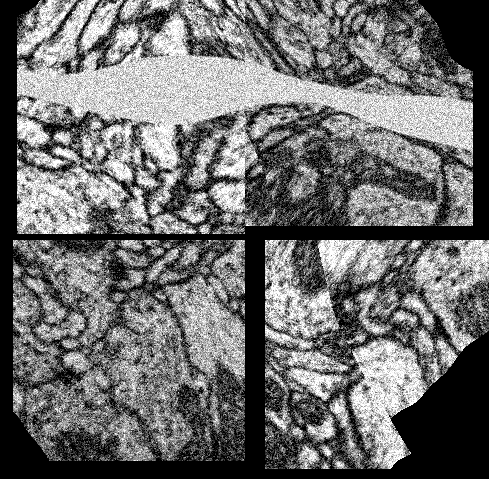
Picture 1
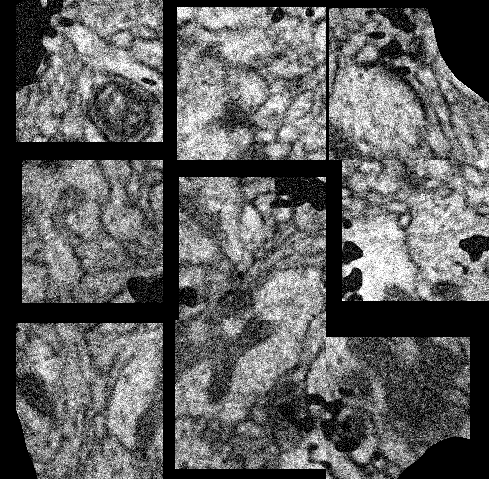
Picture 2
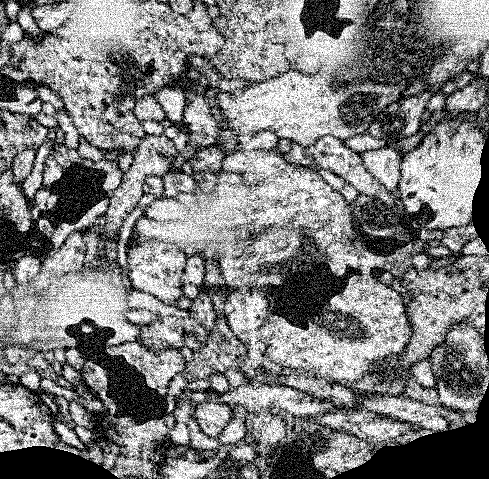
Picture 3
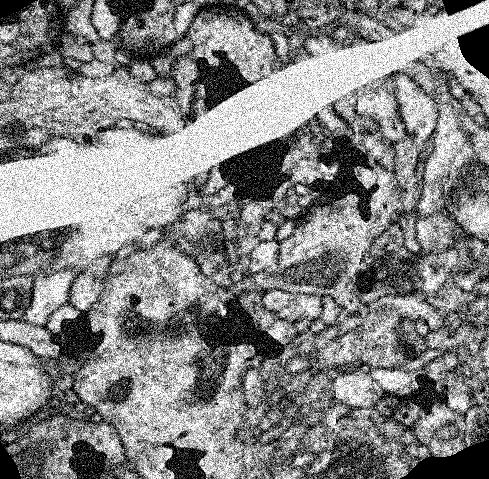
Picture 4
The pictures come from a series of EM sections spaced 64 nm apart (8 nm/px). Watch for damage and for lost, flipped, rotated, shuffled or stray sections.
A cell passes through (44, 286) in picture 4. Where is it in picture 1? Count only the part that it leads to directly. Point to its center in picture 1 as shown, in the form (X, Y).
(319, 385)

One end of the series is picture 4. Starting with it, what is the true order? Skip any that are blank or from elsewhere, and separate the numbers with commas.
4, 2, 1, 3

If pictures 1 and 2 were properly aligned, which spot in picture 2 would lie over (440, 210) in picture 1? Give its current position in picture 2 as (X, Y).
(148, 469)

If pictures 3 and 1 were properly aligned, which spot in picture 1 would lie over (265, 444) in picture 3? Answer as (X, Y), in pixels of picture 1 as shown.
(415, 41)

